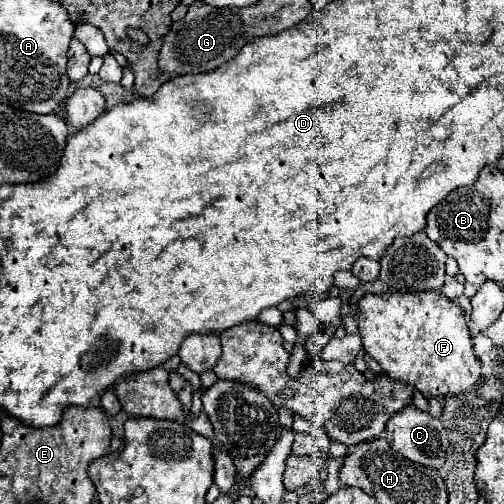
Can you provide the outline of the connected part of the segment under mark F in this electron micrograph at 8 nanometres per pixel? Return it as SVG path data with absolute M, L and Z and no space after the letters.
M390 290L384 294L364 294L354 318L364 352L374 358L390 378L414 386L426 398L470 390L480 378L480 362L472 350L464 312L440 292Z

